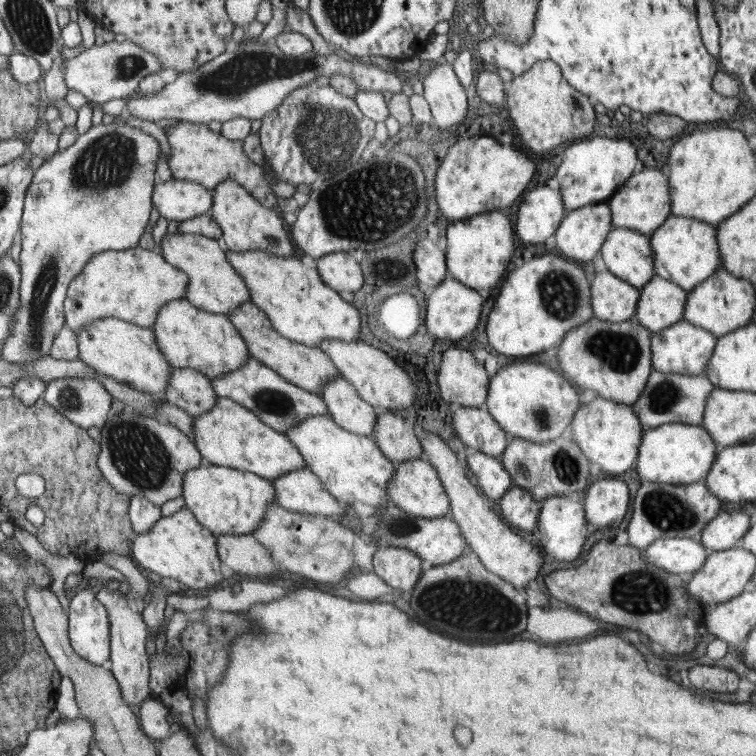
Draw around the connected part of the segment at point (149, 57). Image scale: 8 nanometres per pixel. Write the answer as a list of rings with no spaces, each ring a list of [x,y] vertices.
[[[130,40],[123,42],[111,41],[102,46],[81,48],[69,53],[65,62],[65,81],[68,91],[81,92],[89,102],[105,104],[110,100],[125,99],[138,90],[138,84],[148,75],[161,70],[161,61],[154,53]]]

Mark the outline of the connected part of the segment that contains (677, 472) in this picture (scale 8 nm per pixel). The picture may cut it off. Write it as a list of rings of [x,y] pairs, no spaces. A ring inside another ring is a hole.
[[[664,424],[647,430],[635,470],[638,476],[644,476],[647,482],[672,485],[697,483],[704,481],[712,470],[719,449],[709,430],[700,425]]]

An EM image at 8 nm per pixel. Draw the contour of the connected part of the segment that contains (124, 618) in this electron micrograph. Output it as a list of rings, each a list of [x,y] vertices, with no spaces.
[[[106,585],[97,593],[97,599],[101,601],[110,613],[110,640],[113,641],[113,651],[110,655],[112,661],[112,674],[116,677],[124,702],[136,709],[142,702],[151,698],[149,655],[145,652],[146,638],[151,634],[142,614],[135,610],[131,602],[119,591],[108,591]]]

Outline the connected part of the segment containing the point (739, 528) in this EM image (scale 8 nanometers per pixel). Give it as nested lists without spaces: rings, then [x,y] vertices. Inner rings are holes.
[[[736,508],[724,509],[721,515],[718,515],[704,528],[698,536],[698,540],[704,545],[706,552],[712,554],[713,552],[720,552],[728,550],[734,546],[739,545],[740,540],[749,532],[750,528],[750,514],[742,513]]]

